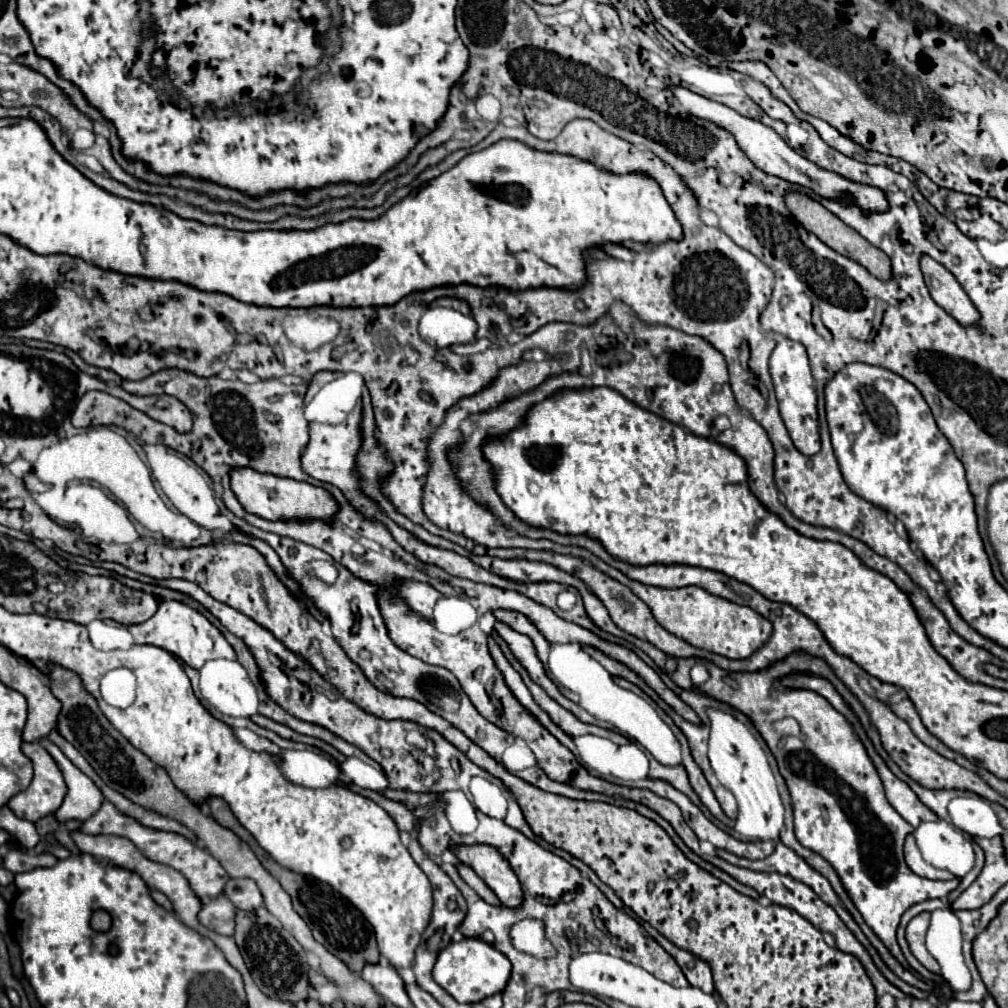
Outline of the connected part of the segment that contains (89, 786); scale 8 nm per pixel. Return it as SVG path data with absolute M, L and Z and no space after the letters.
M40 739L42 747L52 755L52 759L58 763L60 771L64 773L64 781L68 785L68 793L64 797L64 803L56 811L56 819L60 823L68 819L88 819L98 811L98 807L104 803L102 791L92 783L90 777L86 777L82 771L78 771L76 765L70 763L70 759L48 739Z

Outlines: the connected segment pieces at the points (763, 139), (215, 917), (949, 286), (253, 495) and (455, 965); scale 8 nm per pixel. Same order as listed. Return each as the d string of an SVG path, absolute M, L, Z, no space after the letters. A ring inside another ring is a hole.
M670 85L672 95L676 97L676 101L684 107L686 113L710 121L722 129L726 129L728 133L734 135L738 147L748 155L748 159L762 171L766 171L768 175L778 175L790 183L802 185L802 187L810 187L812 191L816 191L818 195L826 197L826 199L834 199L834 195L838 195L838 191L854 191L854 199L858 199L858 205L864 207L866 211L886 211L888 203L886 197L882 195L882 191L878 191L876 187L854 187L854 183L846 183L846 179L838 179L838 175L830 175L830 171L822 171L820 167L814 167L814 163L810 163L808 159L804 159L802 155L798 155L792 147L786 145L786 141L770 127L766 127L764 123L756 121L756 119L748 119L744 115L740 115L738 111L716 103L712 99L706 99L698 93L692 93L686 87L678 87L678 85Z
M226 895L204 901L202 911L198 913L202 925L228 937L234 935L234 927L236 927L234 917L236 917L236 907L230 903L230 899L226 899Z
M922 255L920 269L924 273L924 281L932 299L946 313L950 313L962 325L972 325L978 321L978 309L972 305L970 297L946 267L942 267L930 255Z
M250 467L230 469L230 485L238 501L248 513L276 521L276 519L330 519L338 511L332 495L326 489L314 487L310 483L300 483L290 477L278 477L270 473L260 473Z
M462 939L440 951L432 973L434 981L458 1003L478 1003L494 993L500 993L510 979L510 971L512 963L494 945L484 943L482 939Z

